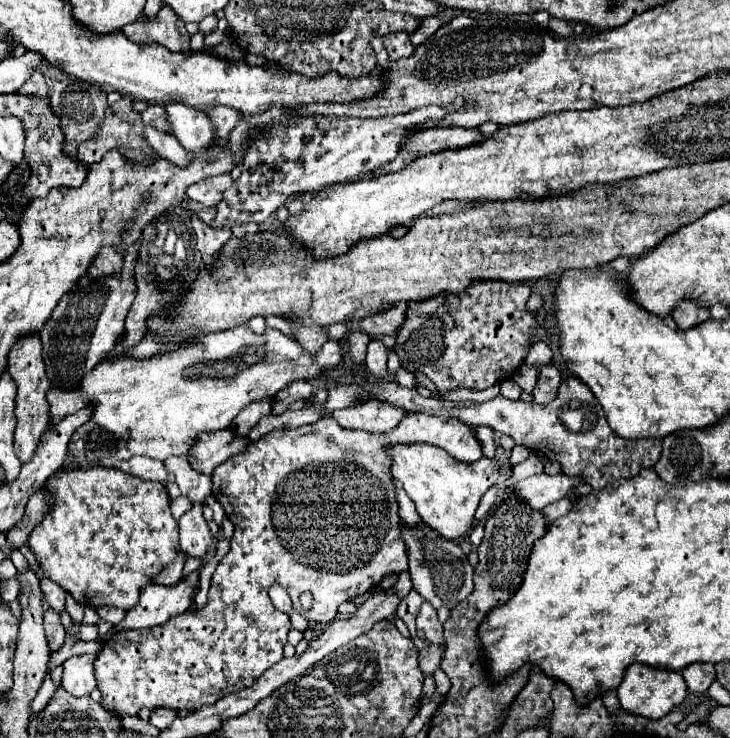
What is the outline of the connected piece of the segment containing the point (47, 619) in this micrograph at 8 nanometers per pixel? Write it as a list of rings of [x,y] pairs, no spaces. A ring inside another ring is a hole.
[[[48,608],[44,612],[44,632],[46,632],[46,638],[48,638],[48,646],[52,652],[56,652],[62,644],[64,644],[64,636],[66,636],[66,630],[60,622],[60,614],[52,608]]]

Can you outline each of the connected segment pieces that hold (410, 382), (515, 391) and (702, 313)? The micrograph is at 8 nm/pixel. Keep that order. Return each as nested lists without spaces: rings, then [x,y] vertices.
[[[400,368],[395,374],[395,380],[402,387],[407,388],[416,388],[418,386],[417,379],[415,374],[412,372],[408,372],[404,368]]]
[[[508,378],[508,380],[500,386],[500,394],[504,394],[504,396],[510,398],[510,400],[518,400],[520,394],[522,394],[522,390],[520,390],[520,386],[518,386],[514,380]]]
[[[682,300],[680,306],[674,310],[676,326],[680,326],[682,330],[694,328],[696,324],[706,322],[708,318],[710,318],[710,310],[698,306],[698,304],[692,304],[692,300]]]

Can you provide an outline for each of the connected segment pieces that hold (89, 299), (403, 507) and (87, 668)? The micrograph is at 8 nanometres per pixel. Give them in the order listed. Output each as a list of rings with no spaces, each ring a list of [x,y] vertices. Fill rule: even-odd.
[[[140,240],[130,248],[118,248],[118,252],[122,254],[122,272],[100,278],[82,276],[76,288],[62,296],[60,304],[56,304],[56,312],[52,312],[48,324],[40,330],[46,374],[56,388],[76,388],[86,372],[112,352],[124,332],[124,320],[136,296],[134,266],[140,254]]]
[[[400,486],[396,488],[396,496],[398,496],[398,504],[400,504],[400,518],[404,520],[404,524],[408,524],[408,528],[418,528],[422,524],[422,518],[418,516],[412,500],[406,496],[406,492]]]
[[[72,656],[64,662],[64,676],[62,686],[72,696],[86,696],[96,688],[96,676],[94,676],[94,664],[92,656]]]

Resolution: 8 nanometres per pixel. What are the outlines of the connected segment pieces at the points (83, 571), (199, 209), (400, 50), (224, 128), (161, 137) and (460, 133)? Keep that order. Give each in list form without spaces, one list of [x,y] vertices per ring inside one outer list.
[[[86,468],[86,470],[58,470],[48,482],[54,494],[50,514],[34,528],[28,546],[50,580],[60,584],[82,606],[114,606],[132,608],[138,602],[140,588],[150,584],[162,568],[176,558],[178,522],[170,514],[170,496],[160,482],[142,482],[118,468]]]
[[[192,202],[192,204],[190,204],[190,210],[192,210],[202,222],[206,222],[206,224],[210,224],[210,220],[214,218],[214,208],[208,208],[208,206],[202,206],[202,204]]]
[[[392,32],[392,34],[384,36],[384,46],[388,50],[390,60],[400,60],[400,58],[406,58],[414,52],[408,32]]]
[[[210,108],[208,110],[208,116],[212,118],[220,140],[224,140],[224,142],[228,142],[230,132],[238,124],[238,120],[246,118],[242,112],[236,112],[234,108]]]
[[[146,128],[144,130],[144,136],[146,136],[146,140],[152,144],[152,148],[156,150],[156,154],[160,156],[160,158],[168,158],[172,164],[176,164],[176,166],[186,166],[186,164],[190,164],[192,162],[192,154],[172,136],[172,134],[166,134],[166,132],[158,132],[158,130],[154,130],[154,128]]]
[[[448,126],[448,128],[426,128],[424,132],[412,136],[408,144],[400,150],[398,158],[390,162],[390,172],[398,172],[406,168],[412,160],[428,154],[436,154],[442,150],[456,150],[466,148],[472,144],[484,142],[488,136],[480,132],[480,128],[462,128],[462,126]]]

